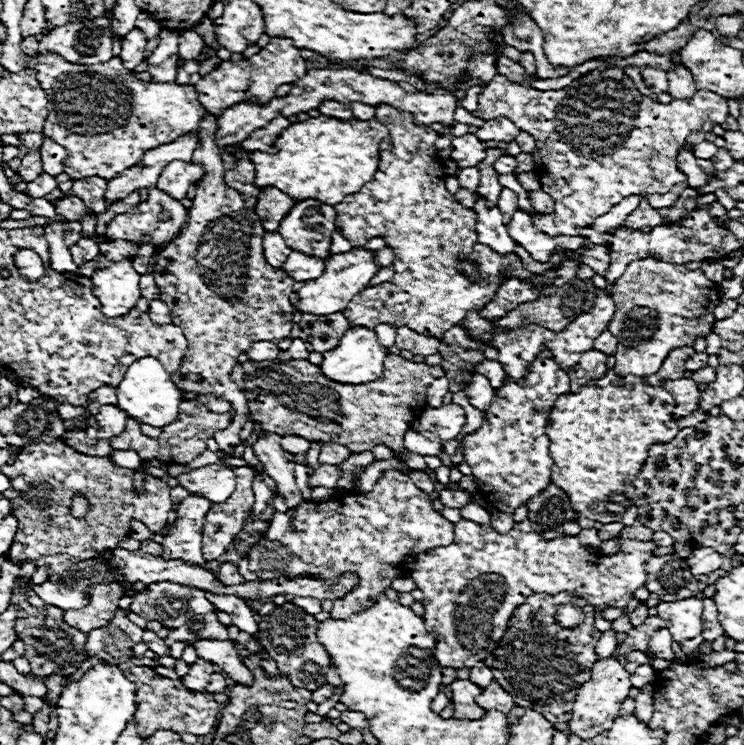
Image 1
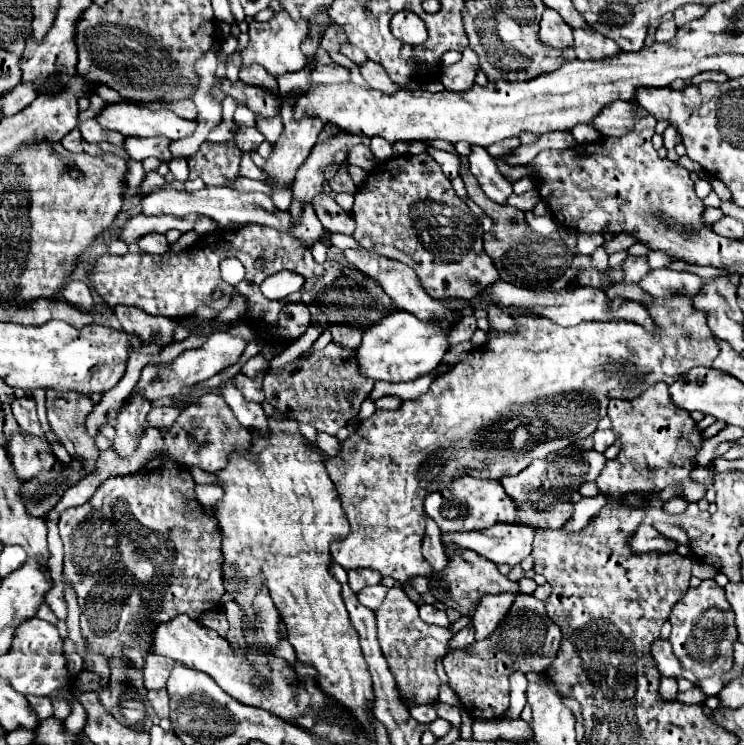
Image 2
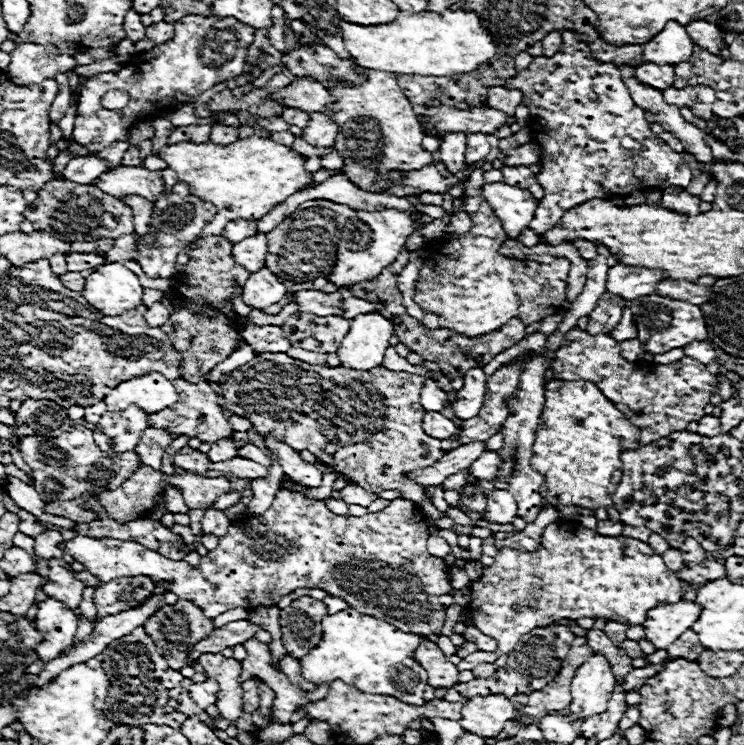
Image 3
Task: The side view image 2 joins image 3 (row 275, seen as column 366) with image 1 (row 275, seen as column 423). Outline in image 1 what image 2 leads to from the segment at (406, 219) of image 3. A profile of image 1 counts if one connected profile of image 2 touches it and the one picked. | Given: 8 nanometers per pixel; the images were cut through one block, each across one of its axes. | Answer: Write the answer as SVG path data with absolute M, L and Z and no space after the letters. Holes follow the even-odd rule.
M352 248L350 252L342 254L332 254L326 258L324 274L320 278L314 278L310 282L304 282L304 286L298 290L300 296L300 310L302 312L312 312L312 314L334 314L342 312L346 304L360 294L368 282L378 274L378 266L374 262L374 250L366 248Z

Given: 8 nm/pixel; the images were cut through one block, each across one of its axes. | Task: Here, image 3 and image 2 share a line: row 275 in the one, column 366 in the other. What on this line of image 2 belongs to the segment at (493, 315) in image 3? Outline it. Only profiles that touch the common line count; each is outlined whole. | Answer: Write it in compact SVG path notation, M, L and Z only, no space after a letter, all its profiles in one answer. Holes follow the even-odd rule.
M654 298L654 302L646 306L658 324L658 334L646 332L642 326L626 320L592 320L564 328L548 318L520 314L516 316L518 332L500 334L500 338L474 348L468 354L468 360L458 362L454 368L440 374L426 394L402 402L398 410L376 410L370 418L362 420L350 438L342 442L342 452L336 458L326 460L328 474L336 484L342 508L352 526L348 538L330 546L332 558L346 570L362 566L378 570L382 576L392 576L420 608L424 600L412 588L412 578L432 574L430 564L422 556L426 494L448 486L464 474L492 480L518 474L536 458L536 454L544 458L552 452L546 450L546 446L538 446L544 440L550 440L548 432L554 432L554 440L558 438L558 450L570 446L576 438L592 436L598 420L606 416L606 406L612 396L636 398L636 394L642 394L642 390L654 382L672 384L694 366L712 366L720 348L706 326L706 316L692 308L690 298ZM518 426L524 426L524 452L516 450L510 442L510 434Z

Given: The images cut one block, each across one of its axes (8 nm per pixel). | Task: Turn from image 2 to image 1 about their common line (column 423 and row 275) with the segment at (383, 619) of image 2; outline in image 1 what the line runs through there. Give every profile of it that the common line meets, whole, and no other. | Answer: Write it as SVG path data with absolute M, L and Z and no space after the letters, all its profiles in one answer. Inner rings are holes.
M654 258L630 262L624 274L610 284L610 290L616 312L608 330L620 340L614 370L622 376L652 376L660 370L670 350L694 346L696 338L706 338L716 322L714 308L720 304L718 286L702 270L688 270L686 266Z

